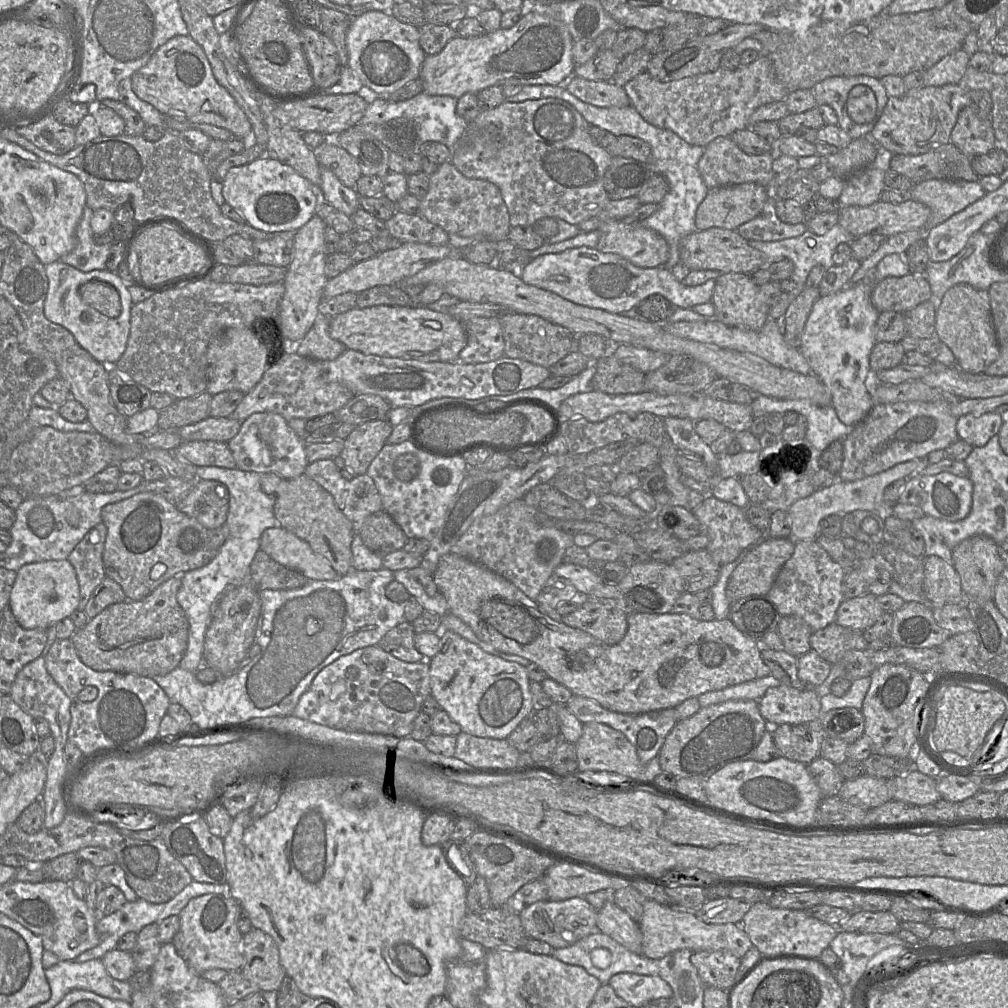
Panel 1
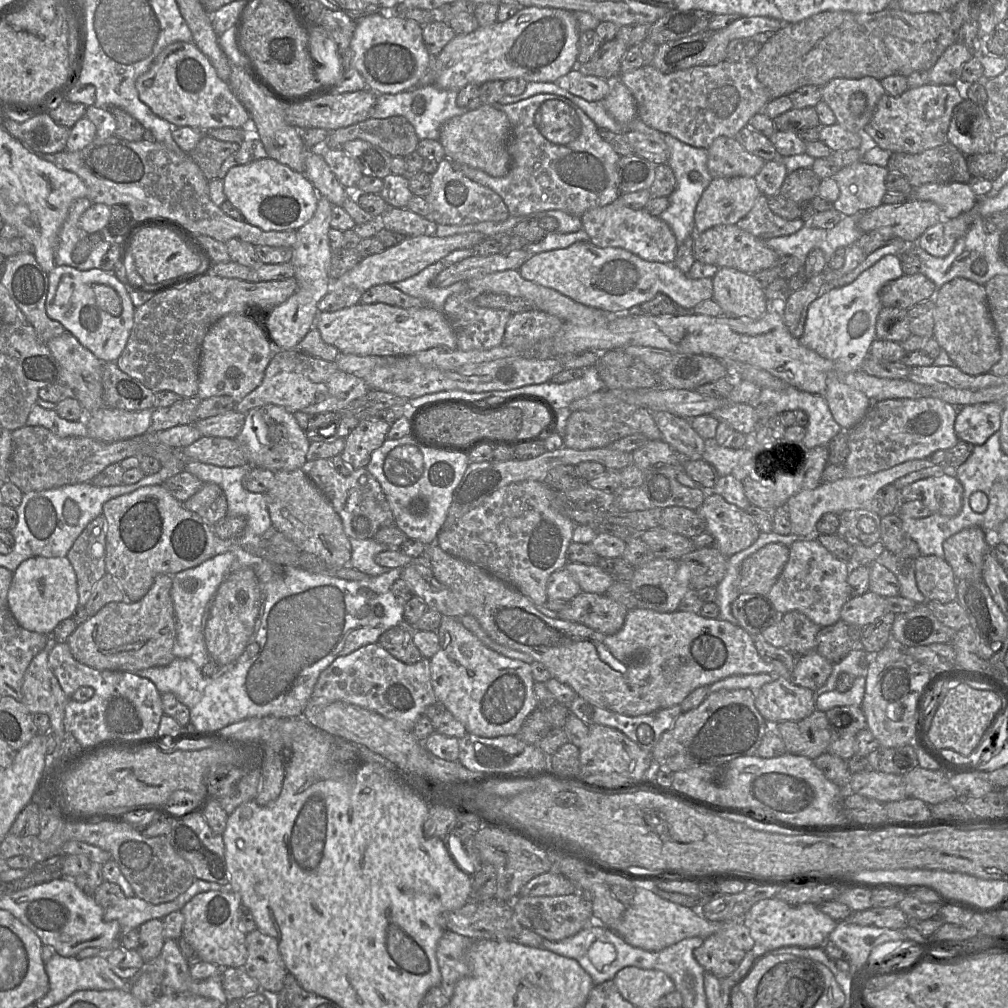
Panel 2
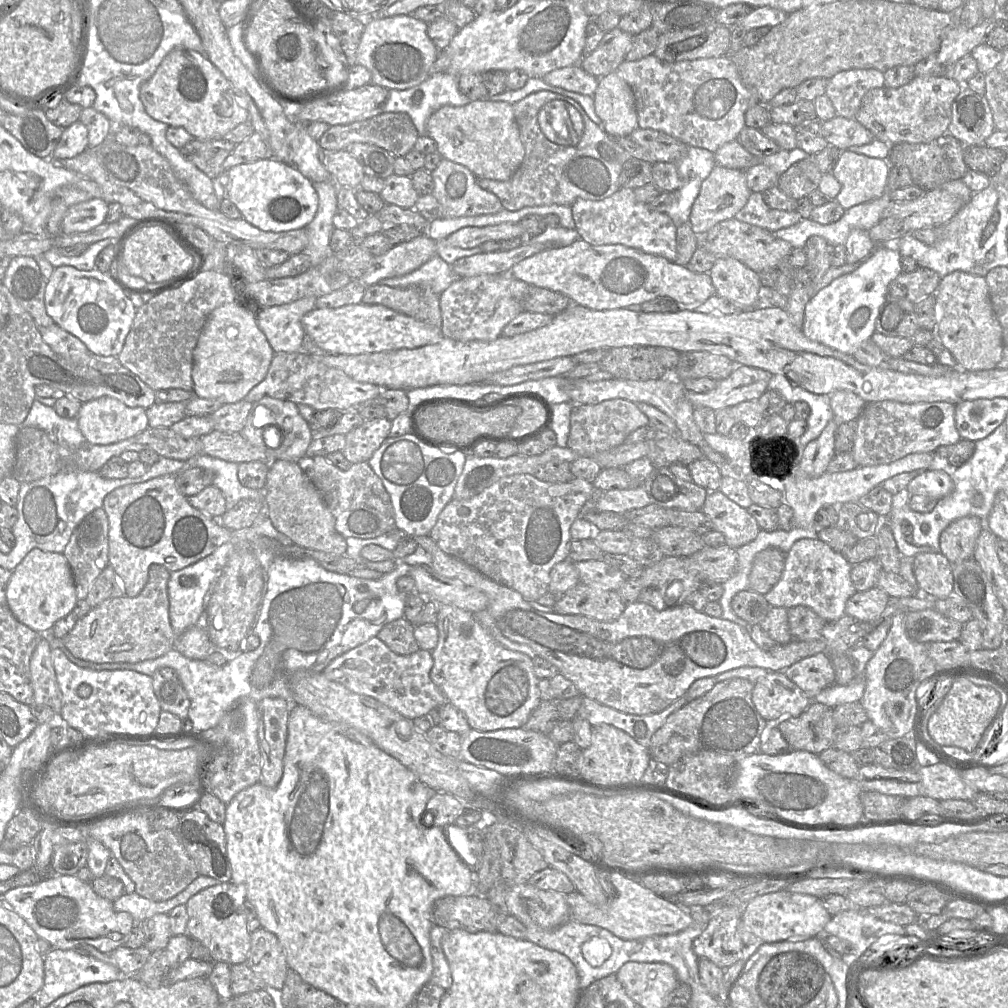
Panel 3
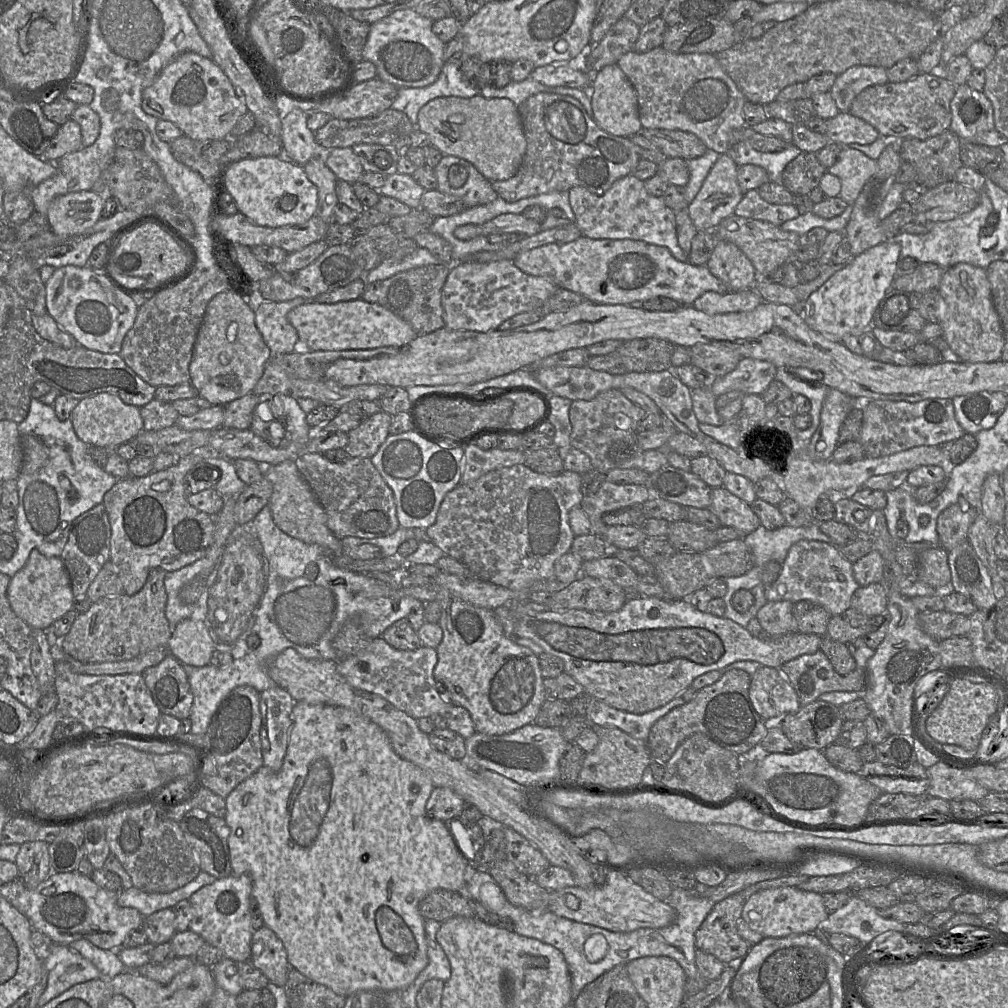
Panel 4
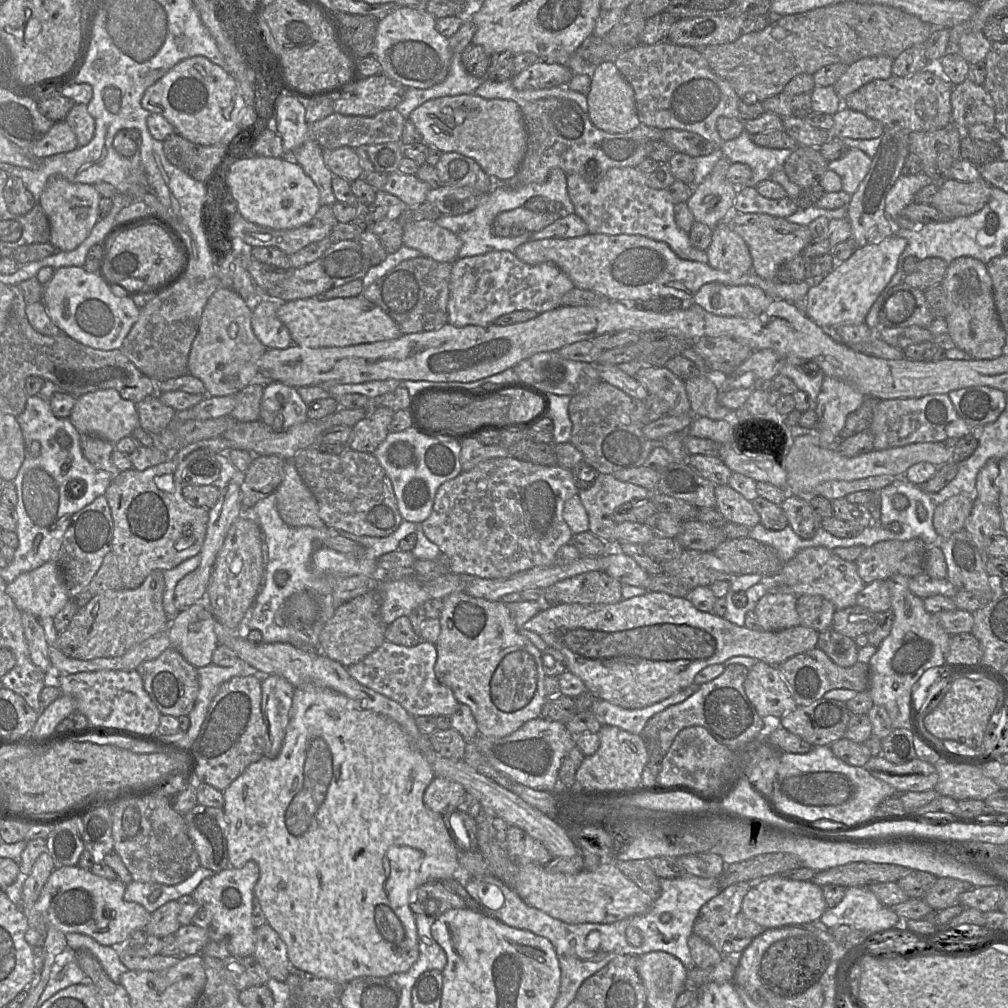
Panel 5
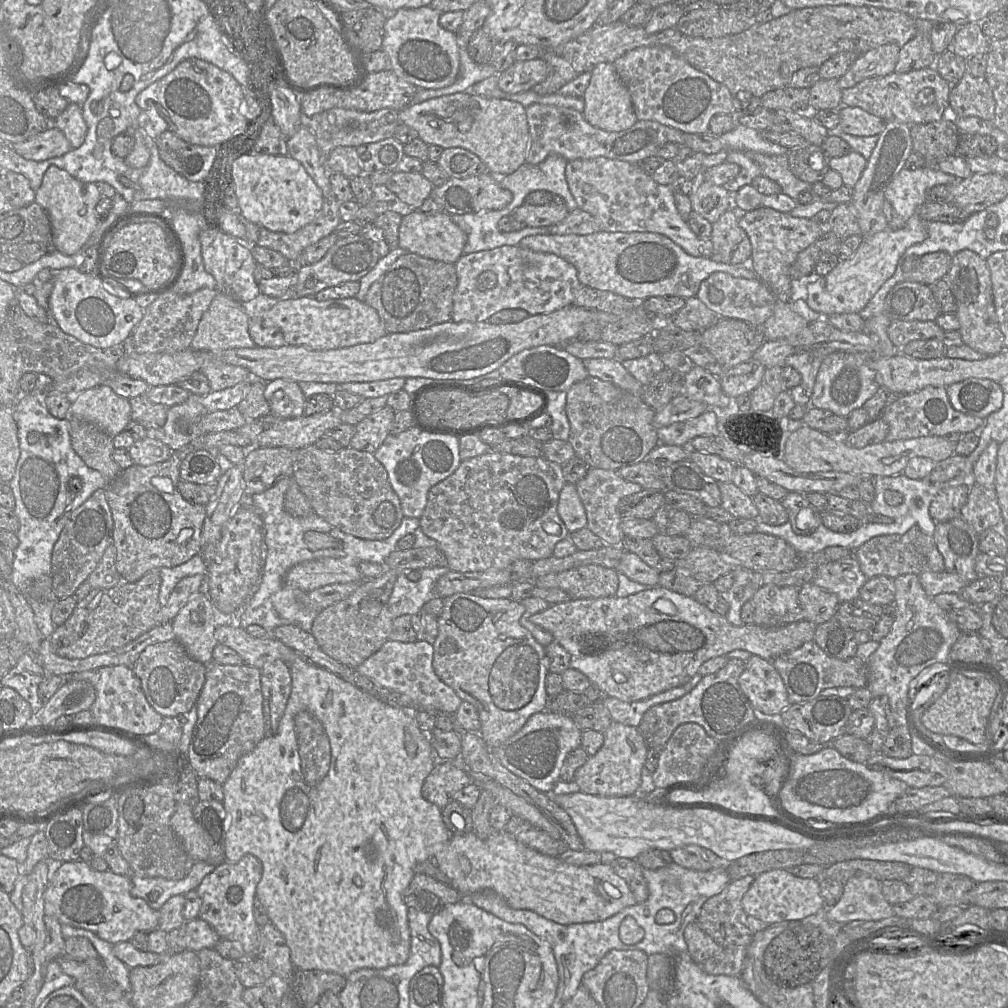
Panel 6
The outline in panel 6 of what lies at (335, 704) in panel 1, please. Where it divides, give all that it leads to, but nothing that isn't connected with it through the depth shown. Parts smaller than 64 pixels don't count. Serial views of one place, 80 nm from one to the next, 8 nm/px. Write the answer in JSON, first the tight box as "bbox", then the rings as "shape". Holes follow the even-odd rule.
{"bbox":[355,639,462,715],"shape":[[[388,639],[377,652],[355,669],[378,685],[409,696],[415,711],[427,710],[454,715],[462,699],[434,672],[433,652],[433,644],[427,640],[404,643]]]}

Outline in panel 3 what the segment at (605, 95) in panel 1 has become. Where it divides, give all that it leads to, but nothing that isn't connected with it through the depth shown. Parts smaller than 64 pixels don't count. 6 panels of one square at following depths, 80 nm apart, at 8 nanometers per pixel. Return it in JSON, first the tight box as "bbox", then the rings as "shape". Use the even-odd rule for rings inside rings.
{"bbox":[542,65,599,96],"shape":[[[579,65],[553,70],[542,79],[552,86],[588,96],[594,96],[599,83],[599,78],[590,75]]]}

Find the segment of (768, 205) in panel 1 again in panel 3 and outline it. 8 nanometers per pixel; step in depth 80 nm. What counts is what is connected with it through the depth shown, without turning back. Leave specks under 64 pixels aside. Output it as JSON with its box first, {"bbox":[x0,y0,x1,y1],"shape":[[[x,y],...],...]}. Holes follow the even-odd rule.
{"bbox":[735,192,802,233],"shape":[[[751,192],[747,203],[736,213],[735,218],[772,233],[792,226],[802,219],[797,211],[783,211],[770,208],[759,192]]]}

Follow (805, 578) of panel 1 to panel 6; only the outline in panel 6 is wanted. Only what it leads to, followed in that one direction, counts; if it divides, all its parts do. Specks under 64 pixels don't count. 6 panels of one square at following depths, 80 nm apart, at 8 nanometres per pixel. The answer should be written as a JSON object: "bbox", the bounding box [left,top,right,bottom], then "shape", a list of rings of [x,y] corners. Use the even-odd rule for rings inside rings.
{"bbox":[811,555,867,603],"shape":[[[851,555],[820,565],[811,582],[834,594],[841,603],[859,598],[859,591],[867,579]]]}

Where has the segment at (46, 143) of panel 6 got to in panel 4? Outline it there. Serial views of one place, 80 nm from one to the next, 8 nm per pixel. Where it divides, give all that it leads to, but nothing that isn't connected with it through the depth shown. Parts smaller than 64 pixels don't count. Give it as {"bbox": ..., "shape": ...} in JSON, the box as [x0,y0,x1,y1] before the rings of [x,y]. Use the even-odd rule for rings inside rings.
{"bbox":[39,119,83,160],"shape":[[[70,119],[59,126],[48,147],[39,156],[41,160],[58,160],[62,156],[83,148],[80,125]]]}

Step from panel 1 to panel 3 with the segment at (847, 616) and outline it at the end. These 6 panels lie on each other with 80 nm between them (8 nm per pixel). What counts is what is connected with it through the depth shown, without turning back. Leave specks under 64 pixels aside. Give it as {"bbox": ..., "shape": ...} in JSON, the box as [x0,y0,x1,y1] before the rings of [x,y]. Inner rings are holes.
{"bbox":[845,586,891,623],"shape":[[[878,586],[856,591],[848,599],[845,614],[867,623],[874,623],[891,610],[891,598]]]}

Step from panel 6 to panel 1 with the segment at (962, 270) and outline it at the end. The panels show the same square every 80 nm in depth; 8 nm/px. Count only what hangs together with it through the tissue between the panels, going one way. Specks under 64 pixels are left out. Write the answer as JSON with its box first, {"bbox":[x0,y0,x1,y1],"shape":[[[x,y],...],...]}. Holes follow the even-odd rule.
{"bbox":[935,283,999,374],"shape":[[[966,283],[956,284],[948,289],[936,309],[935,336],[952,351],[959,369],[972,374],[984,373],[999,357],[988,290]]]}

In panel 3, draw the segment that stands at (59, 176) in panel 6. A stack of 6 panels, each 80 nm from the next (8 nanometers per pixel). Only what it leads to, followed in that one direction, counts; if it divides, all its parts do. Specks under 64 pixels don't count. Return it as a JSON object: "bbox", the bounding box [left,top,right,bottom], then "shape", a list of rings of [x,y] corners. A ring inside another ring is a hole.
{"bbox":[61,198,108,233],"shape":[[[91,198],[88,201],[71,206],[61,223],[62,233],[87,232],[104,223],[108,204],[102,198]]]}

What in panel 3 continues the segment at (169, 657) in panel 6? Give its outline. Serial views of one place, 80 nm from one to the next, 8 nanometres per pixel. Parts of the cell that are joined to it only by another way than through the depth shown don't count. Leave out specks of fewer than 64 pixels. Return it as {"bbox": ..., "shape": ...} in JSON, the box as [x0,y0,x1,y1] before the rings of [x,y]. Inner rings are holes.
{"bbox":[152,667,190,720],"shape":[[[169,667],[161,668],[152,675],[152,682],[161,709],[181,720],[189,719],[190,700],[176,672]]]}

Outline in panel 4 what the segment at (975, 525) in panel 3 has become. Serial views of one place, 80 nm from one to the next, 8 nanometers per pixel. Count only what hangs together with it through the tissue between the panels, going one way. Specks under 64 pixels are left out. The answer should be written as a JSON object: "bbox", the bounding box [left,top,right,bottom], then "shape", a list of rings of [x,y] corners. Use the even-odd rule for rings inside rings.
{"bbox":[937,497,978,552],"shape":[[[963,497],[946,508],[937,518],[940,546],[949,552],[959,544],[968,541],[969,528],[978,515],[978,511]]]}

